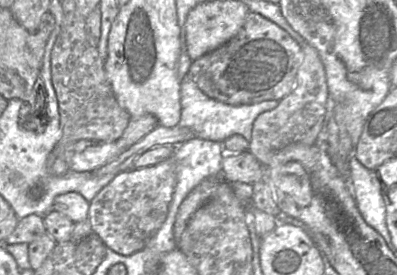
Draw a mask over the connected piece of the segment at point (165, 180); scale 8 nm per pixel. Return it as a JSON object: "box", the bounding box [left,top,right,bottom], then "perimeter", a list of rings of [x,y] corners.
{"box":[88,154,176,255],"perimeter":[[[173,154],[156,165],[118,173],[89,202],[88,220],[93,233],[101,238],[106,247],[121,255],[131,255],[143,249],[166,219],[176,181],[176,163]]]}

